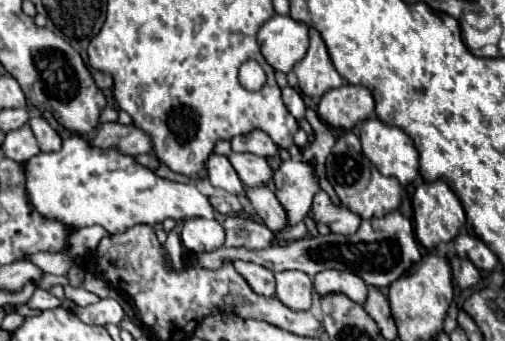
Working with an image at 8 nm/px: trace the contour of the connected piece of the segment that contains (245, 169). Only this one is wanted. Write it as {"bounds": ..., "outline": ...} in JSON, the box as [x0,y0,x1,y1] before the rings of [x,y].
{"bounds":[228,152,272,186],"outline":[[[230,152],[228,154],[230,164],[234,166],[238,178],[246,184],[246,186],[260,186],[266,184],[272,176],[272,168],[268,166],[268,162],[256,154],[238,154],[238,152]]]}

